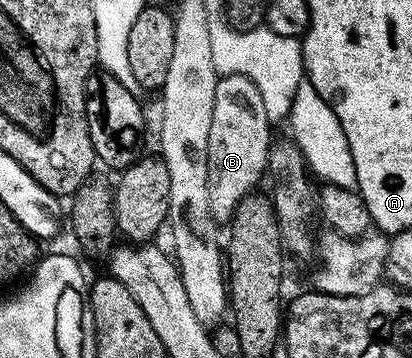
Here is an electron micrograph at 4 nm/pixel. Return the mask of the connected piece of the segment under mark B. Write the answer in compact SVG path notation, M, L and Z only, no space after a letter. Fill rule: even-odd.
M220 76L214 90L214 115L210 118L208 143L208 194L213 221L231 221L242 198L257 187L268 172L268 155L274 139L274 124L266 116L258 86L246 76Z

